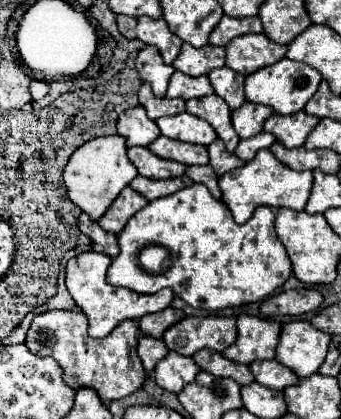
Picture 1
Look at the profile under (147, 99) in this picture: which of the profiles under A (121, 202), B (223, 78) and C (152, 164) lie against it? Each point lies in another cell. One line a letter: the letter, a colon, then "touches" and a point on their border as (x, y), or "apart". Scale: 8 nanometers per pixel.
A: apart
B: apart
C: apart

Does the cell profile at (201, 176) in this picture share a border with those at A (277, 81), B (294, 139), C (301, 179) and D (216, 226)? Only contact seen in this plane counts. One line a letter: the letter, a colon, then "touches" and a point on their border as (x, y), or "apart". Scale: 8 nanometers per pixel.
A: apart
B: apart
C: touches (220, 188)
D: touches (208, 189)

